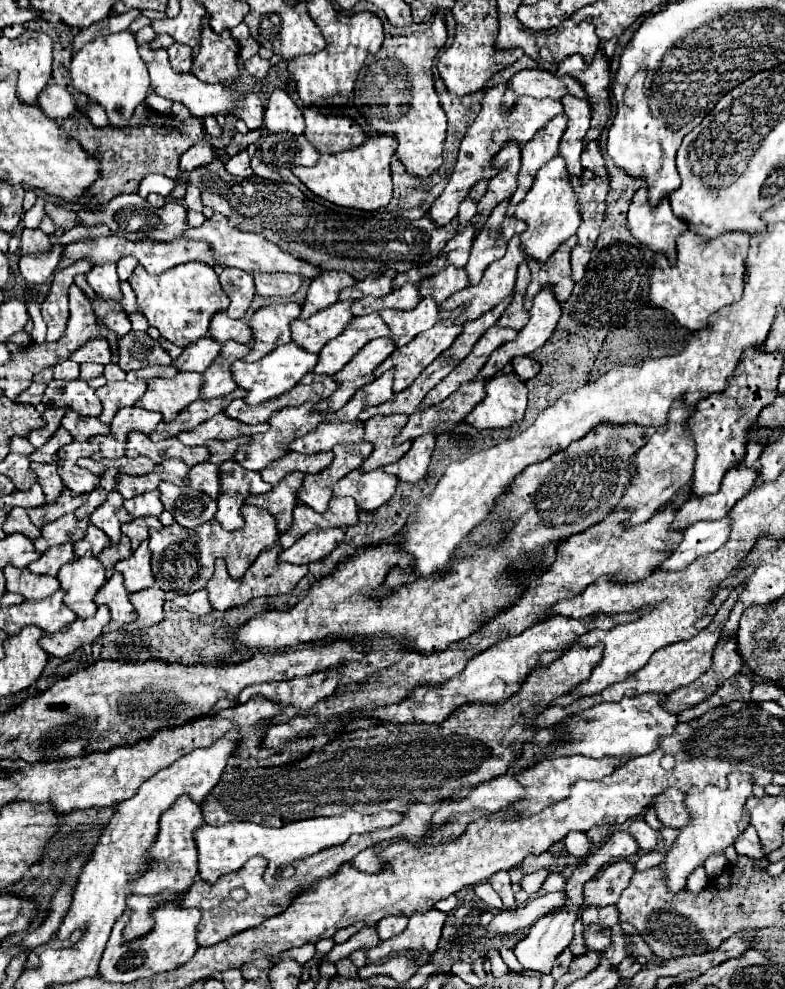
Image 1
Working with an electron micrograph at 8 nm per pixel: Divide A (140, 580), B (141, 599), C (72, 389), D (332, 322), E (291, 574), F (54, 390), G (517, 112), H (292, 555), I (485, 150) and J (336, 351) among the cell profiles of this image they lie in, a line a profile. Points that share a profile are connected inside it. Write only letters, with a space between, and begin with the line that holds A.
A
B
C F
D
E
G I
H
J

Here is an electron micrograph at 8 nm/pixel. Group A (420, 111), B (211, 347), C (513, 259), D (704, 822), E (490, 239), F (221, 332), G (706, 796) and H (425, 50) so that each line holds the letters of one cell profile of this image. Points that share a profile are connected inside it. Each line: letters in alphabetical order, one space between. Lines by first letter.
A H
B
C
D G
E
F

